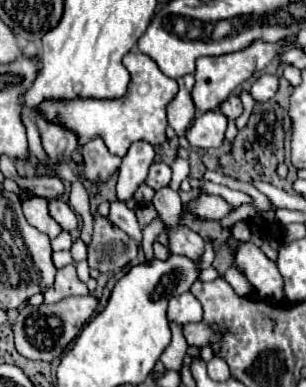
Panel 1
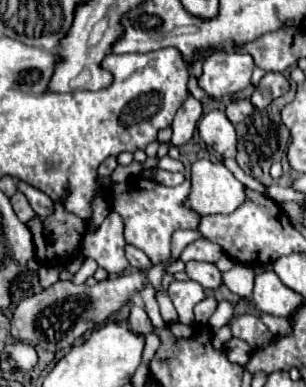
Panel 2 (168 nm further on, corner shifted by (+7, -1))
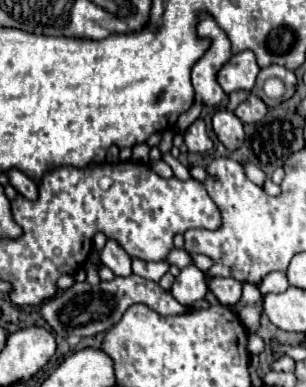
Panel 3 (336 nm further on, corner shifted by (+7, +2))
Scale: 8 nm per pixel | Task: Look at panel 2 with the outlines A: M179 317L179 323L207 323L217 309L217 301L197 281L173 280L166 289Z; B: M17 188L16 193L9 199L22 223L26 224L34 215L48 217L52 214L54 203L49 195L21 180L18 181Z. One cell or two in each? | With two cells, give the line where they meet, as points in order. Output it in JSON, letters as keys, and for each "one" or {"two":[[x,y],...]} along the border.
{"A":{"two":[[208,295],[193,307],[192,312],[195,321]]},"B":{"two":[[17,191],[19,190],[24,195],[29,207],[35,214]]}}

